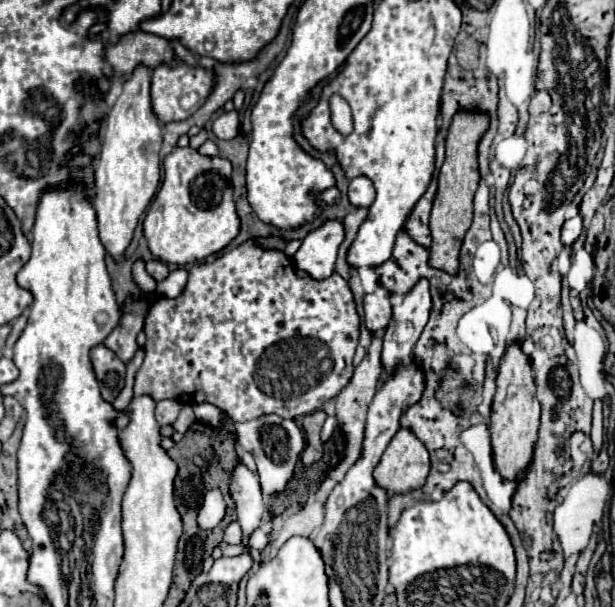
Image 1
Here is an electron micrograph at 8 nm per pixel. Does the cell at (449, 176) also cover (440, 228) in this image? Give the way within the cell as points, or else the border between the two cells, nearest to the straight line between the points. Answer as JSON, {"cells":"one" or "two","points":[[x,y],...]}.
{"cells":"one","points":[[446,202]]}

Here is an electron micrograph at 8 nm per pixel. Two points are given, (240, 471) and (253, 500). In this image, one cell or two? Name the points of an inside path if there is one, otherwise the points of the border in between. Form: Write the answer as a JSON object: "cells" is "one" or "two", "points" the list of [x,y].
{"cells":"one","points":[[247,486]]}

